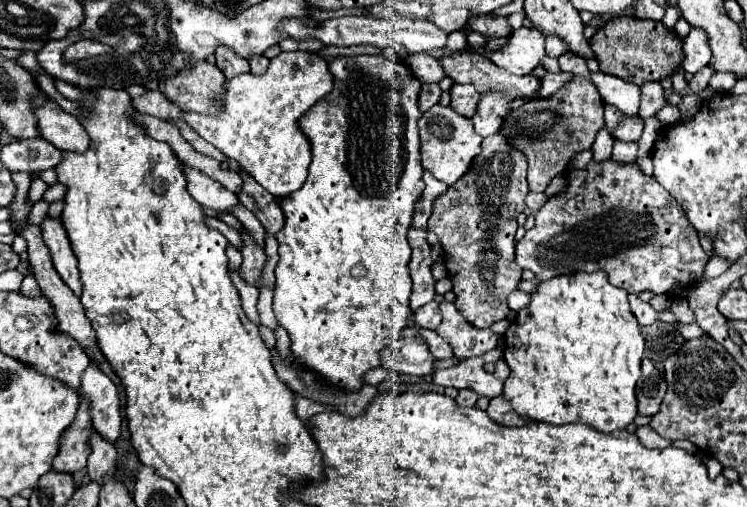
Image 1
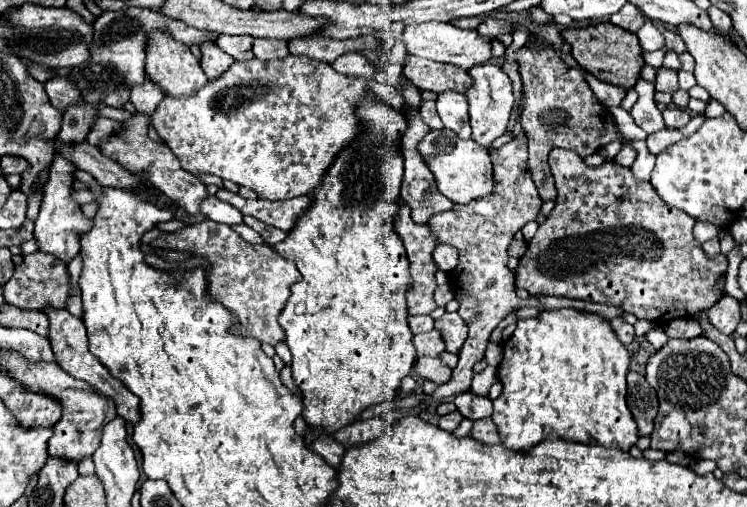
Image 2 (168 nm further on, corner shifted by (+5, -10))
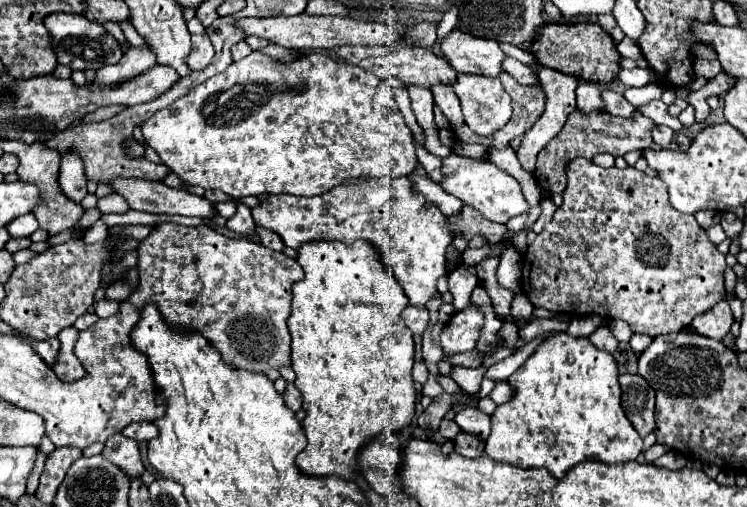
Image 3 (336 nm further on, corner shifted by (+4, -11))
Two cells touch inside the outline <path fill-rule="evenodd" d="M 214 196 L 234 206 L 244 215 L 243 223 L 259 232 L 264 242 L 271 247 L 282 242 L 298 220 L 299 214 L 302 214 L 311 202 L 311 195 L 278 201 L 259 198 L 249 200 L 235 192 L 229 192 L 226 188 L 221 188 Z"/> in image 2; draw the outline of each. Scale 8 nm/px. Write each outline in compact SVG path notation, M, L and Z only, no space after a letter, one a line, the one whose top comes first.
M221 188L214 196L217 196L222 202L234 206L241 215L256 218L264 224L283 230L285 233L289 232L295 221L298 220L299 214L302 214L311 202L311 195L278 201L259 198L249 200L235 192L229 192L226 188Z
M244 215L243 223L250 226L251 229L253 228L255 232L259 232L263 240L265 240L264 242L271 247L282 242L282 240L286 237L286 233L283 230L264 224L256 218L248 217L248 215Z

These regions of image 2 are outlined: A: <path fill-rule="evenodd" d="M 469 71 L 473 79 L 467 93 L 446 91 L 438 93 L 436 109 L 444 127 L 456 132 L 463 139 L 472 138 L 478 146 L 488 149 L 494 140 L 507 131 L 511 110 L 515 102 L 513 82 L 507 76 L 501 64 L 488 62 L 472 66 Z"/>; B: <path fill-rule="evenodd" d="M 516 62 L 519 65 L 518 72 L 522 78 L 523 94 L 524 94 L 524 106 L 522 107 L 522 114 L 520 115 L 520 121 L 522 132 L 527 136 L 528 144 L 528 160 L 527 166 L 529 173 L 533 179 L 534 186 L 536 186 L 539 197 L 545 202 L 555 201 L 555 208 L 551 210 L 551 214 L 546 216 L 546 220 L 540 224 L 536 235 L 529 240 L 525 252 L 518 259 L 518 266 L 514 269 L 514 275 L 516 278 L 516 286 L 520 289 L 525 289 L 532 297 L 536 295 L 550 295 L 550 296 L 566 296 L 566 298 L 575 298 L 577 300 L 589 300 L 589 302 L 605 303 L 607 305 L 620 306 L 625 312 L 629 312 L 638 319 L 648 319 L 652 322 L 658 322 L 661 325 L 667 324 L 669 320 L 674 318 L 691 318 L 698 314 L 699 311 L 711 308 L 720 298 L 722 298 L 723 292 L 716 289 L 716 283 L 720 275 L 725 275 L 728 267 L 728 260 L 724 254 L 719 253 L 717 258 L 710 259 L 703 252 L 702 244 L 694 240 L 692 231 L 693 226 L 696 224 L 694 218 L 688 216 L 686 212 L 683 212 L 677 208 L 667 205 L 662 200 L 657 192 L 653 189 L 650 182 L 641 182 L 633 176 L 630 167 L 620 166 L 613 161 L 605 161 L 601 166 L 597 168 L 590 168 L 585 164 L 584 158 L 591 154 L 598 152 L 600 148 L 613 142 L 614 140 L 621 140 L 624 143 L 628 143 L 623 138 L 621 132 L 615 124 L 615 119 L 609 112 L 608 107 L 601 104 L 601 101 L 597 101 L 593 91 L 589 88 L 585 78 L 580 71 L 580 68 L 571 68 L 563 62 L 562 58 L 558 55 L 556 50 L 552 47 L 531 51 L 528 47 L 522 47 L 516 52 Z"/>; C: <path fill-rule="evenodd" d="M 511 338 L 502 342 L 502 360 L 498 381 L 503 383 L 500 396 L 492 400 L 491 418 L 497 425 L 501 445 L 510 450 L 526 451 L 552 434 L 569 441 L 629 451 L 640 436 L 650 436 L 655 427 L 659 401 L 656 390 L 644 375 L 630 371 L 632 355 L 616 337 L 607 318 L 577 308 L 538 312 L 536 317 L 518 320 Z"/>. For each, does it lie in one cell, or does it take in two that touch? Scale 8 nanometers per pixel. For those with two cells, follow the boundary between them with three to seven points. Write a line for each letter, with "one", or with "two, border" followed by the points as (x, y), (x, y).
A: two, border (465, 94), (471, 129), (470, 137)
B: two, border (583, 158), (562, 147), (555, 147), (548, 154), (547, 162), (556, 191), (554, 200)
C: two, border (629, 370), (625, 376), (625, 400), (639, 436)

